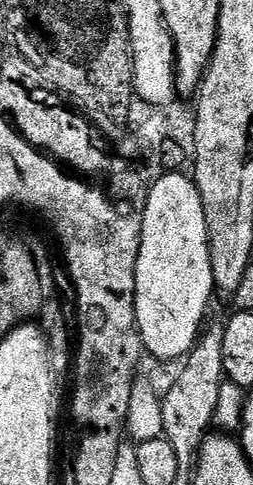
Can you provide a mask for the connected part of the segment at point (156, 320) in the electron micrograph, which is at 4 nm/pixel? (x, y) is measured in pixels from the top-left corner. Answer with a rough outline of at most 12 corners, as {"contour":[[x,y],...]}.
{"contour":[[193,178],[149,184],[136,321],[185,360],[215,294]]}

